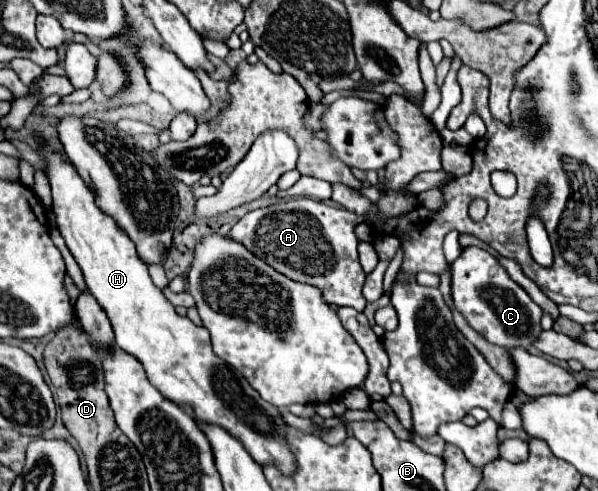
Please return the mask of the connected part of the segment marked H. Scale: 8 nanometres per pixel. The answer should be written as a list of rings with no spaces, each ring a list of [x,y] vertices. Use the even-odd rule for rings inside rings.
[[[46,151],[44,161],[52,187],[52,209],[56,213],[58,231],[80,265],[88,289],[108,313],[116,345],[142,361],[148,381],[164,397],[178,405],[192,407],[198,421],[226,429],[242,441],[244,449],[262,467],[274,465],[282,475],[294,475],[298,463],[286,441],[288,423],[280,409],[266,403],[238,369],[214,355],[210,331],[206,331],[206,327],[198,327],[188,317],[174,311],[174,305],[152,283],[148,267],[138,259],[128,235],[114,225],[114,219],[106,217],[106,213],[96,207],[94,193],[84,185],[80,175],[76,175],[74,165],[50,151]]]

